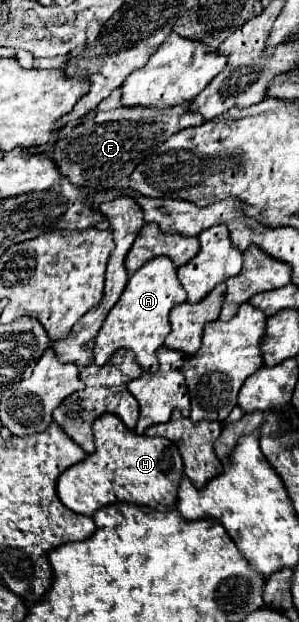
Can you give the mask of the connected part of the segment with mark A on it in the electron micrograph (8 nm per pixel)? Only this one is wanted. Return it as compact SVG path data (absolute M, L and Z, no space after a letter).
M166 255L154 257L146 261L126 283L122 291L122 299L110 309L106 315L106 323L102 323L98 335L94 337L94 363L104 365L112 357L116 349L130 349L134 353L136 363L144 371L156 371L158 359L156 349L162 347L164 339L170 333L168 313L174 305L186 301L186 291L176 279L176 265Z

